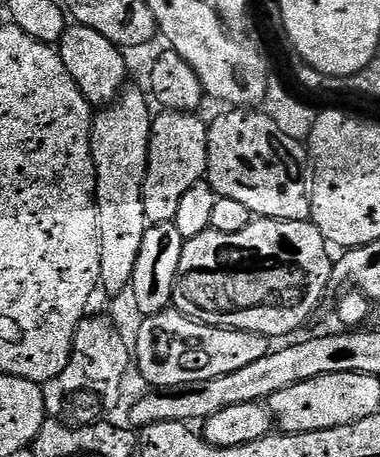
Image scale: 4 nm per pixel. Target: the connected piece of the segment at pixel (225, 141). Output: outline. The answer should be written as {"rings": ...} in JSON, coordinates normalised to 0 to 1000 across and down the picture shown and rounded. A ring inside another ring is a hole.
{"rings":[[[605,236],[547,276],[547,368],[542,389],[579,433],[624,438],[679,477],[734,477],[803,486],[816,475],[811,328],[787,304],[747,298],[708,252],[668,236]]]}

